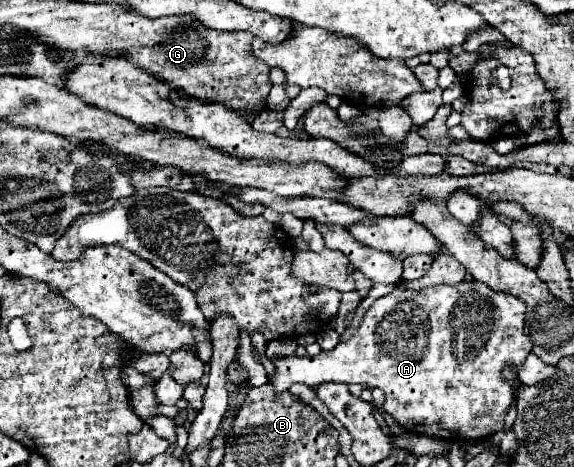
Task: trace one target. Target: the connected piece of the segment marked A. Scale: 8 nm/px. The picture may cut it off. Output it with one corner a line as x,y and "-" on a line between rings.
462,281
454,287
438,285
438,287
428,287
428,289
422,289
422,291
394,289
390,295
376,299
372,303
372,307
364,313
364,317
360,321
360,327
354,331
354,335
348,341
340,341
332,351
320,351
316,357
310,357
310,355
304,355
304,357
298,357
298,355
274,357
272,363
274,363
276,373
270,379
270,383
274,385
274,393
288,391
292,383
304,383
312,389
316,389
322,383
346,383
346,385
360,383
364,387
378,387
386,395
386,405
384,405
386,413
390,413
398,421
398,425
404,427
408,433
420,433
420,435
430,435
430,437
440,437
440,439
446,439
446,437
484,439
484,437
504,429
504,417
506,417
508,407
512,405
512,387
502,379
504,365
512,363
514,369
518,371
518,365
524,363
524,359
528,357
528,353
532,349
532,343
524,333
524,313
526,313
526,305
518,297
508,295
508,293
496,293
496,291
492,291
490,287
486,287
484,283
478,283
478,281
470,281
470,283

